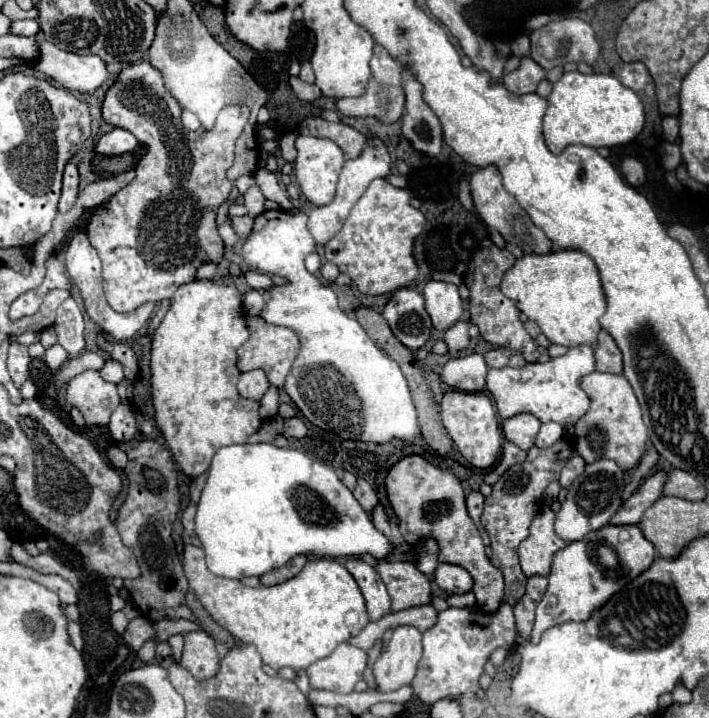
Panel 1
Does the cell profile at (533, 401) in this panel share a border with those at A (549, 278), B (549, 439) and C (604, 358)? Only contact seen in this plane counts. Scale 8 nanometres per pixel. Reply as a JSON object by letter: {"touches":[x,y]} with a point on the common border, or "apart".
{"A":{"touches":[581,345]},"B":{"touches":[553,421]},"C":{"touches":[594,359]}}

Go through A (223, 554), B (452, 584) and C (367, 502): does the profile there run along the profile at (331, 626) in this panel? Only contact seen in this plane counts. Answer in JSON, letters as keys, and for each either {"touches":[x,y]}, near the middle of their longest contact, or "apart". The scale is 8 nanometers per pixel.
{"A":{"touches":[219,575]},"B":"apart","C":"apart"}

